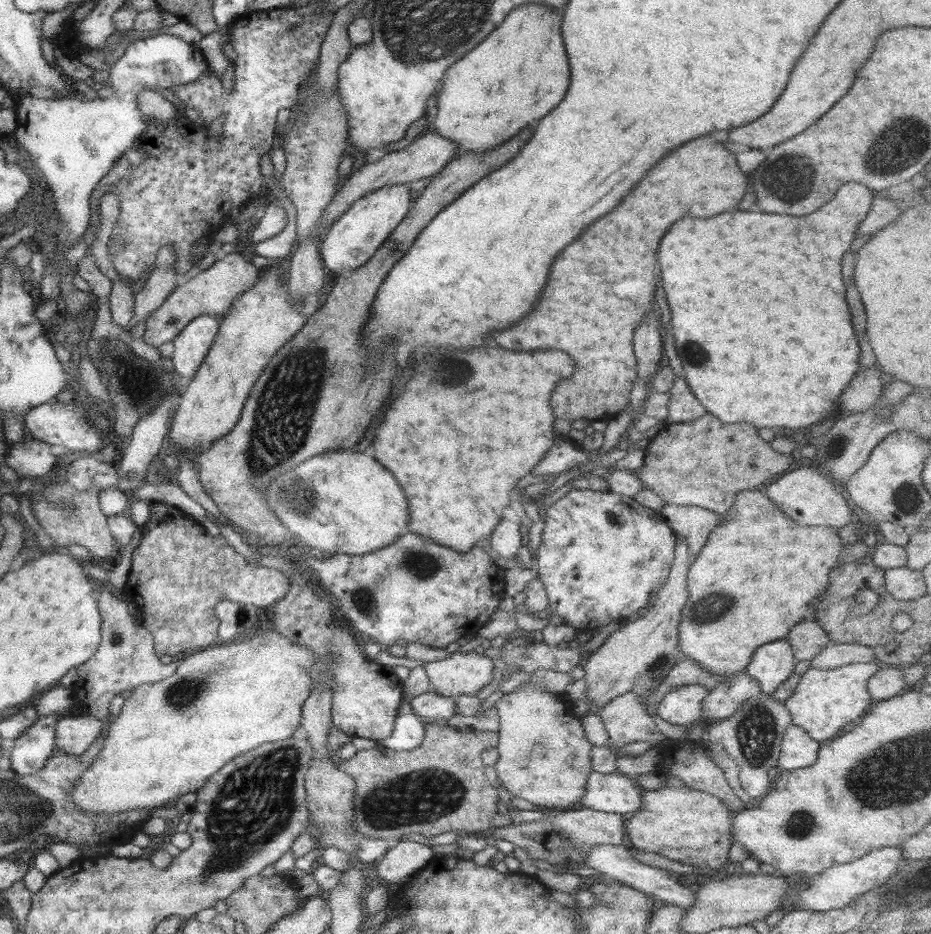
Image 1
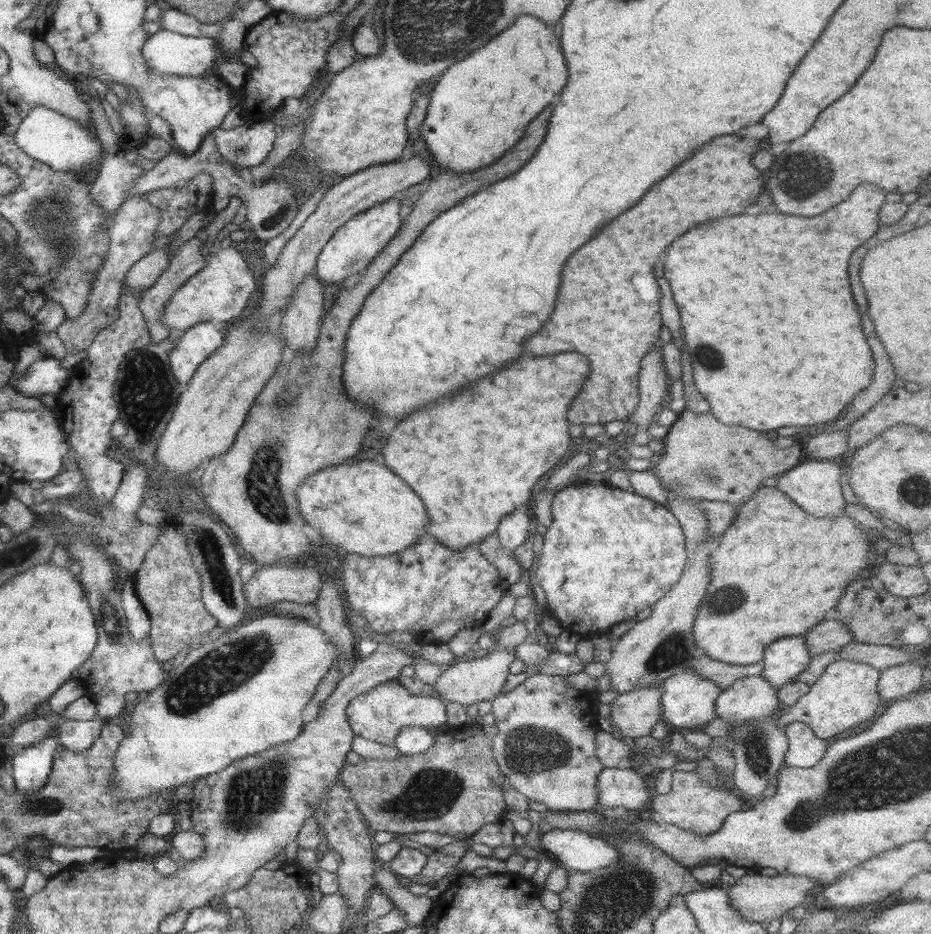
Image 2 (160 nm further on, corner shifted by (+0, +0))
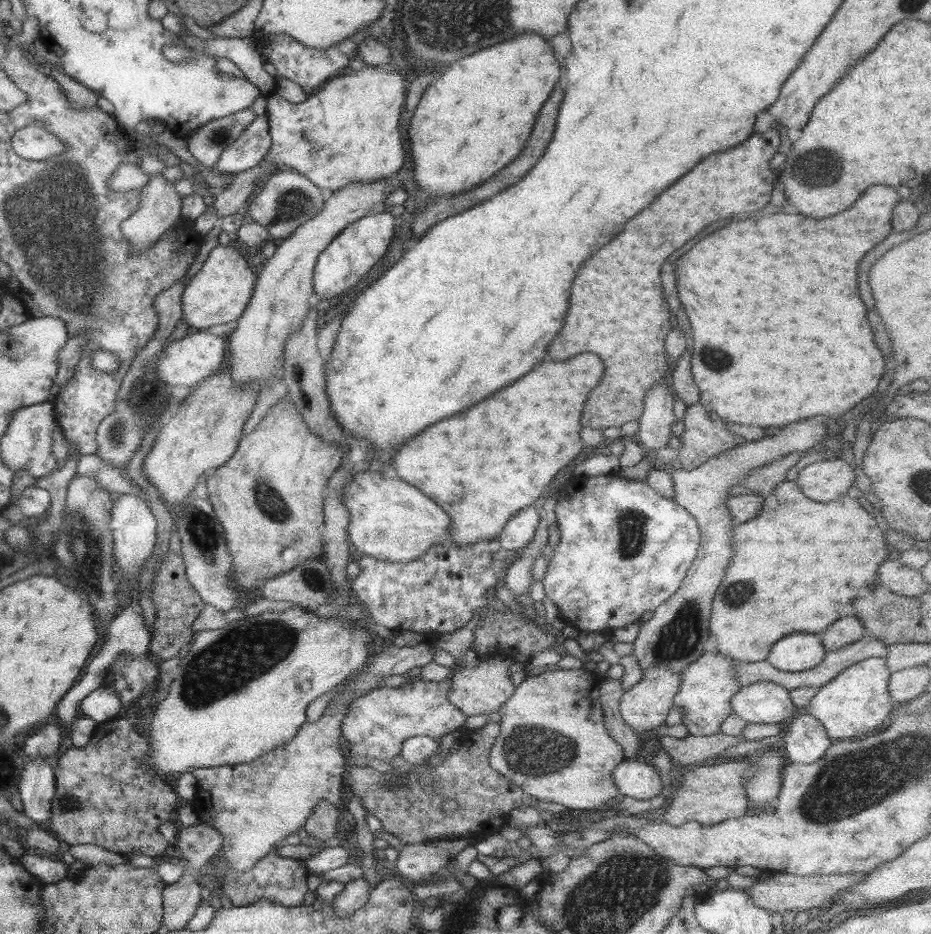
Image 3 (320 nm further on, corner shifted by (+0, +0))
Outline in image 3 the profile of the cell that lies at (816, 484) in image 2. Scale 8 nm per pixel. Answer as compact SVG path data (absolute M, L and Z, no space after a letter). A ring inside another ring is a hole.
M839 456L808 464L795 483L810 500L826 503L846 495L855 478L853 468Z

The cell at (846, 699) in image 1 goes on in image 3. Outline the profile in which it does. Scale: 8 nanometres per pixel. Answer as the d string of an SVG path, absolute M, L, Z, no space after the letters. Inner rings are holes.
M865 658L852 666L841 670L824 686L808 703L807 713L817 718L830 739L845 741L846 738L858 734L876 734L882 728L882 722L888 718L892 710L893 699L888 690L891 672L885 663L885 658Z

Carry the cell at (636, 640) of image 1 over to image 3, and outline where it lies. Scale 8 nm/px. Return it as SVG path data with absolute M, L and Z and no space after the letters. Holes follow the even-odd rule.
M816 420L794 422L794 426L790 424L790 428L784 428L778 433L764 436L757 441L744 441L731 450L721 452L698 468L668 467L675 490L672 499L696 519L700 530L700 544L697 557L688 568L681 586L667 601L665 600L653 610L652 617L642 624L638 637L632 642L634 644L632 655L638 660L642 671L656 665L664 665L680 674L706 652L704 644L712 635L708 626L712 598L732 560L734 524L727 507L727 500L738 491L737 484L744 482L752 471L763 464L774 462L777 458L794 451L806 454L809 448L820 447L825 438L827 438L826 426L822 422Z

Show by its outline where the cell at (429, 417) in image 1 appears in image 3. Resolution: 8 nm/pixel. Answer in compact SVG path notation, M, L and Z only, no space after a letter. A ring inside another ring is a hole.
M578 354L566 362L542 362L512 386L492 394L492 398L420 432L420 436L398 450L394 468L402 480L432 496L448 512L451 518L448 534L456 546L498 539L510 516L540 498L550 480L580 454L583 447L580 416L586 398L598 386L602 374L604 364L596 354Z

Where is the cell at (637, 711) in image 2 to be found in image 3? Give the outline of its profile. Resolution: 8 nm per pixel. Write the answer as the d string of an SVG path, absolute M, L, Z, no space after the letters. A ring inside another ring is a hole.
M656 665L647 668L643 671L642 679L622 695L619 704L621 717L638 734L654 730L657 726L665 724L668 712L674 705L674 697L679 691L680 683L680 674L675 673L670 667Z

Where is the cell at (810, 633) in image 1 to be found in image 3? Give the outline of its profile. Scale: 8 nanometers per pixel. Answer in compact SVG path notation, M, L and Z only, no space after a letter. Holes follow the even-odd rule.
M853 615L840 617L819 636L825 652L834 652L847 644L860 640L865 634L867 633L863 622Z

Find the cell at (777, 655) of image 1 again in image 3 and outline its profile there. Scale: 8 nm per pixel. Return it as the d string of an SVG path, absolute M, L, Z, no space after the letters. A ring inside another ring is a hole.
M792 633L772 645L767 661L786 672L802 672L818 666L825 655L820 636Z

